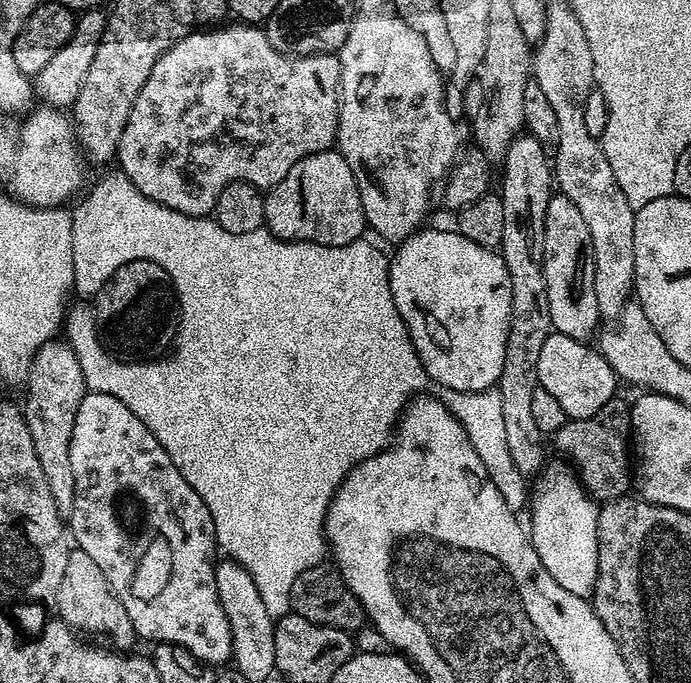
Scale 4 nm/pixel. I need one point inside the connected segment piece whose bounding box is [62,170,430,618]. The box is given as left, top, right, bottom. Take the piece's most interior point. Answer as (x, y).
(291, 364)

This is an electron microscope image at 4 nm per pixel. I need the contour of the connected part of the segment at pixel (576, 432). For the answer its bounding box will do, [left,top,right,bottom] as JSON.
[554,398,632,502]

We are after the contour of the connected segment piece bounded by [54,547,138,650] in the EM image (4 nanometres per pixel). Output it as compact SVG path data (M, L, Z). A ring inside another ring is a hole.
M81 548L72 549L54 604L55 607L60 607L59 619L65 620L77 633L93 632L96 636L105 636L109 640L105 641L116 650L132 650L138 644L136 627L126 614L126 606L110 586L106 574L102 574L98 562L94 562L94 558L90 558L90 554L86 554Z

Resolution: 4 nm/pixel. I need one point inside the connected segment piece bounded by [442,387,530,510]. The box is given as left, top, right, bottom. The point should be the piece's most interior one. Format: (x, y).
(480, 414)

